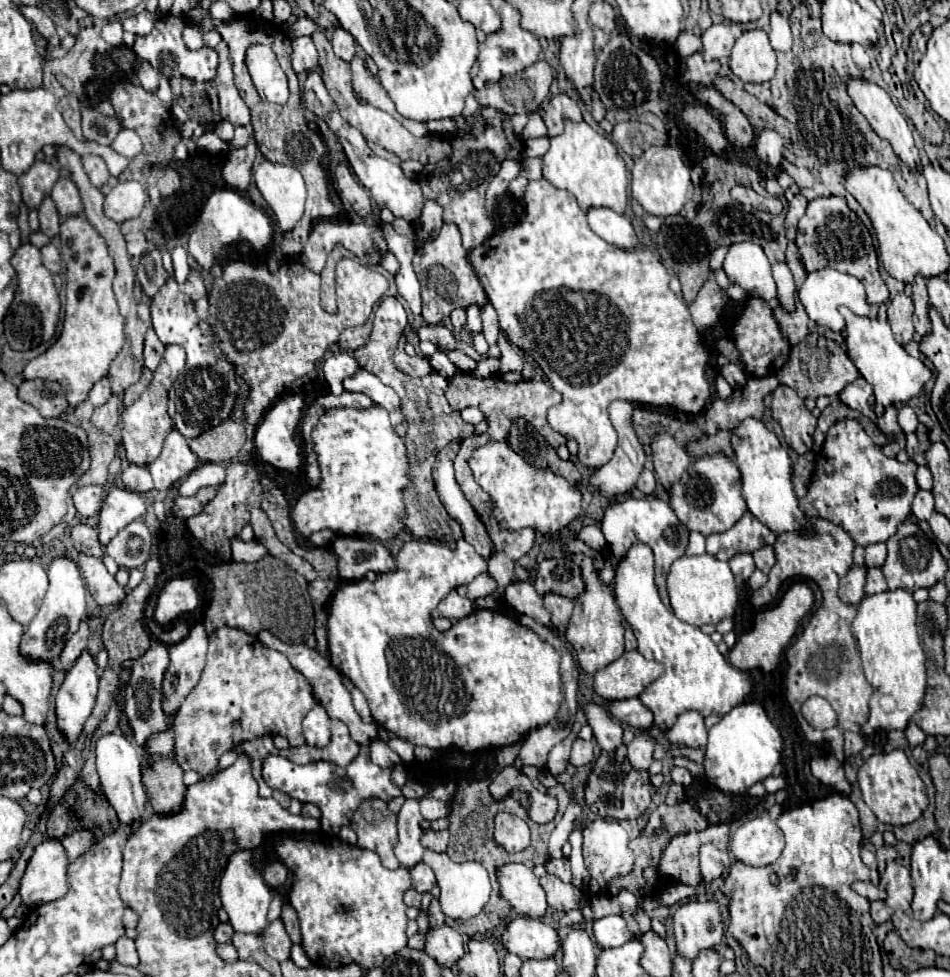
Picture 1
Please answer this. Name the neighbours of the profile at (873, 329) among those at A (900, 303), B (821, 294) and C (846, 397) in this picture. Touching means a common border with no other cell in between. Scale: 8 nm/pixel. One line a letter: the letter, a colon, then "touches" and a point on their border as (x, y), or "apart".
A: touches (894, 335)
B: touches (843, 317)
C: touches (872, 389)

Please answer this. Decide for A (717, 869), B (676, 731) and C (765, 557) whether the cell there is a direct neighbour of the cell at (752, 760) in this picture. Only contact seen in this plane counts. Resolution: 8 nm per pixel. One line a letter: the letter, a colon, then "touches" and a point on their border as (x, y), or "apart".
A: apart
B: touches (707, 739)
C: apart

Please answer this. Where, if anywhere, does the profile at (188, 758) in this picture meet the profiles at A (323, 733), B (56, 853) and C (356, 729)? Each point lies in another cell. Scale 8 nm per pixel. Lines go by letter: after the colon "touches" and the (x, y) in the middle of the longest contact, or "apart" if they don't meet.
A: touches (302, 721)
B: apart
C: touches (290, 664)

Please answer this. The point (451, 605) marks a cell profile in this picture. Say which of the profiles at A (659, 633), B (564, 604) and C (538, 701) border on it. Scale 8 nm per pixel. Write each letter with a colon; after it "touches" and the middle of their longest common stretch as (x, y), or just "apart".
A: apart
B: apart
C: touches (440, 601)

